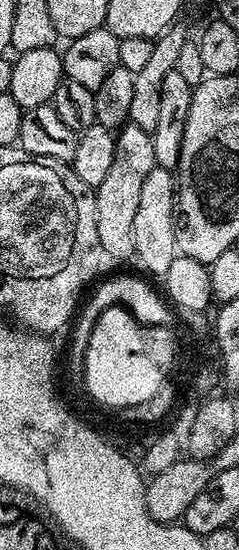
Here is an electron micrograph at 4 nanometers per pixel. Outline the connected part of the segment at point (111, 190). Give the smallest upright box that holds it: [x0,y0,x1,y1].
[94,124,156,258]

